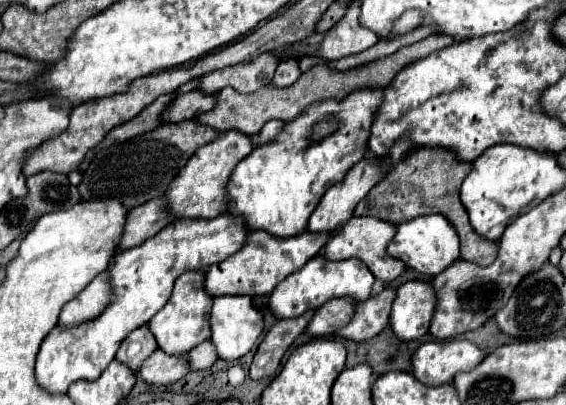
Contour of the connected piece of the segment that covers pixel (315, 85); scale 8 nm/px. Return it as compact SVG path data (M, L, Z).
M432 34L412 46L406 46L406 48L400 48L396 54L390 54L390 56L384 56L384 58L378 58L374 62L368 62L368 64L362 64L362 66L356 66L352 70L334 70L328 66L328 60L322 60L320 64L316 64L314 68L310 68L308 72L304 72L292 86L286 86L286 88L278 88L274 84L266 84L262 88L258 88L256 92L252 94L240 94L236 92L234 88L224 88L218 92L218 100L214 104L212 110L200 114L198 118L194 118L198 124L206 124L210 126L212 130L216 130L218 134L220 132L226 132L226 130L238 130L246 136L254 136L262 130L262 126L268 122L268 120L284 120L284 122L290 122L294 118L298 118L308 106L316 104L316 102L324 102L324 100L342 100L346 98L348 94L356 92L356 90L362 90L362 88L380 88L382 84L386 84L388 80L392 80L394 72L398 72L398 68L410 64L410 60L418 60L422 56L428 56L430 52L442 48L442 46L448 46L452 44L454 40L446 40L446 36L438 36L438 34Z

